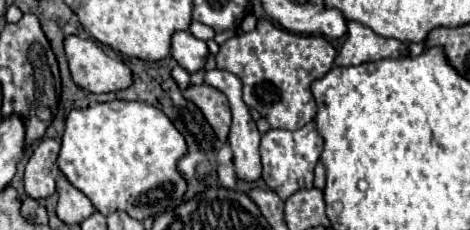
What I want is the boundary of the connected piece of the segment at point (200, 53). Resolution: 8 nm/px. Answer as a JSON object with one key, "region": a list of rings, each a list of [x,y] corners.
{"region":[[[178,31],[172,37],[172,57],[188,71],[196,73],[204,67],[208,57],[208,47],[204,41],[196,39],[190,31]]]}

